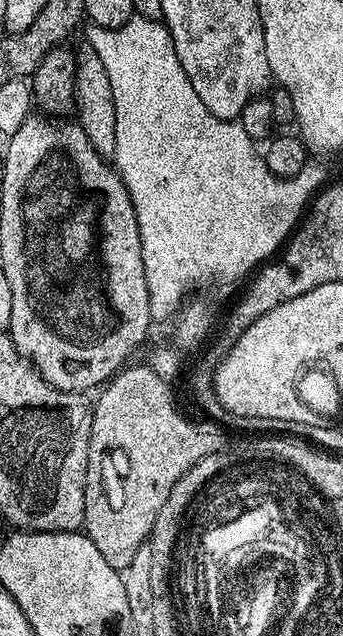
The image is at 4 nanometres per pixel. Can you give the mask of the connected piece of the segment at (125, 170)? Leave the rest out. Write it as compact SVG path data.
M135 17L116 29L104 29L93 25L87 28L85 42L94 50L96 57L104 61L108 81L112 84L112 101L116 105L116 149L112 156L112 163L118 174L122 176L124 185L128 189L128 197L132 197L132 209L136 209L136 225L140 229L140 249L144 257L144 277L148 281L150 318L154 321L166 318L169 320L177 316L180 308L187 302L186 294L196 290L197 287L204 286L209 279L223 279L226 283L234 283L242 278L245 280L255 268L265 264L271 257L277 256L283 244L295 234L316 192L327 182L326 171L320 164L314 163L318 161L310 161L295 175L283 177L272 174L259 148L258 151L254 148L257 147L255 140L250 139L248 133L244 133L241 122L218 119L212 113L208 113L204 101L200 101L196 89L192 89L192 81L188 81L188 73L184 73L184 65L180 65L180 57L176 57L176 49L172 45L172 37L165 23L156 19Z

